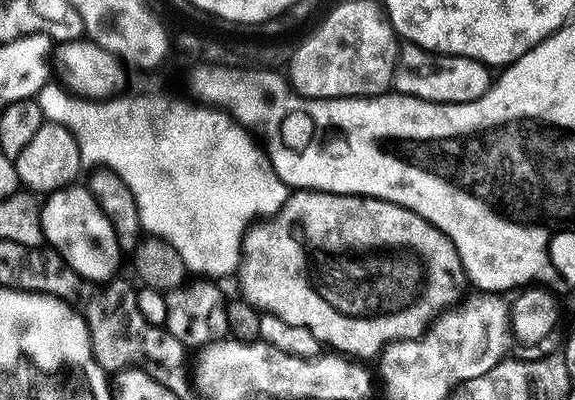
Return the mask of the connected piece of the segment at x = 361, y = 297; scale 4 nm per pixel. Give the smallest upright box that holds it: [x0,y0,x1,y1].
[238,190,466,358]

